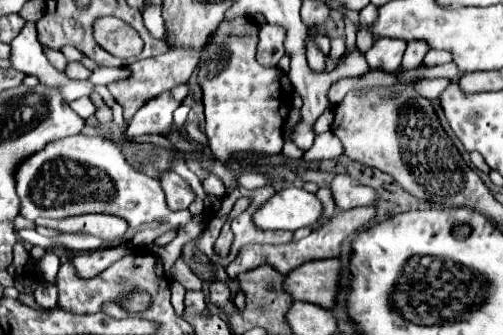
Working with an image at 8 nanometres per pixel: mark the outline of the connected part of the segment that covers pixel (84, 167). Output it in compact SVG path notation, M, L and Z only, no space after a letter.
M75 135L55 141L23 161L17 177L17 195L21 197L21 215L35 221L37 217L65 219L75 215L103 213L115 215L139 227L143 223L163 219L169 227L183 227L191 221L189 211L171 213L159 179L147 177L127 165L123 153L107 139Z

